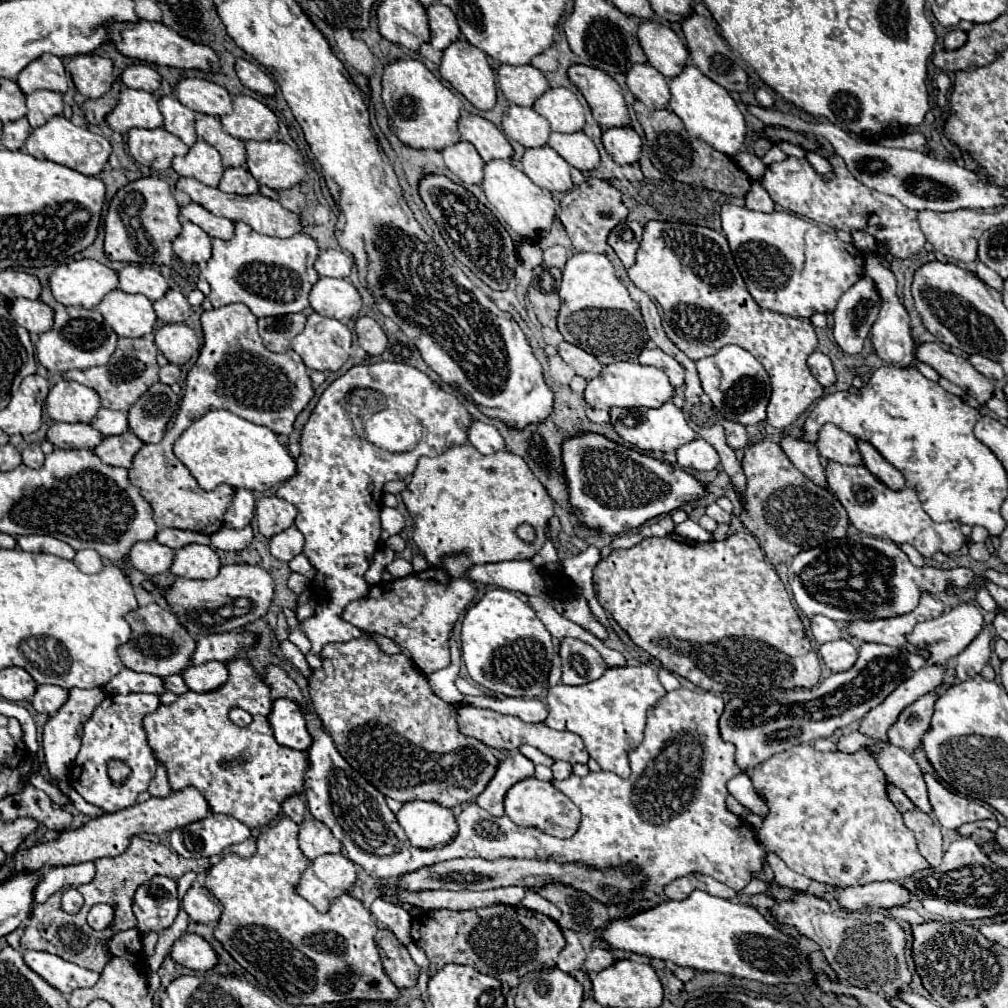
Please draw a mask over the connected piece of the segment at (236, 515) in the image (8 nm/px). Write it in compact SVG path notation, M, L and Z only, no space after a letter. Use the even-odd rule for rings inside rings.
M236 489L234 501L224 515L224 527L242 529L242 527L250 525L250 521L254 517L254 505L256 505L256 499L254 499L252 491Z

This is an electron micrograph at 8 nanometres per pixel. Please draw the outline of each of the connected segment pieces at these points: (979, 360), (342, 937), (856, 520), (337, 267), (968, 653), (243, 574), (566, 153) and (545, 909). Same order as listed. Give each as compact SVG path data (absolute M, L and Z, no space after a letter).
M972 355L972 357L970 357L970 363L972 363L972 367L974 367L978 373L982 373L982 375L988 377L988 379L1004 379L1004 377L1006 377L1002 365L998 365L998 363L992 361L992 359L986 359L986 357L982 357L982 355Z
M282 815L280 819L276 819L274 823L270 823L268 827L264 827L264 831L256 837L256 853L248 859L242 859L234 853L228 853L222 857L222 861L218 865L214 865L208 875L206 875L206 889L222 903L222 919L216 923L214 927L214 939L218 939L222 943L222 947L234 957L234 961L238 961L250 975L256 977L256 981L260 985L268 985L268 989L280 999L280 1001L286 1001L290 1005L324 1005L324 1003L340 1003L340 1001L346 1001L346 999L384 999L384 1001L394 1001L400 997L400 991L396 989L396 985L390 981L390 977L384 973L382 969L382 961L380 961L380 953L378 953L378 947L374 943L374 935L378 931L376 923L374 923L374 917L370 915L370 911L362 905L362 901L354 899L350 893L344 893L340 897L336 897L330 905L330 909L326 913L320 913L316 911L316 907L312 903L308 903L304 897L300 897L296 893L296 885L302 877L302 873L306 871L306 867L310 865L312 861L308 857L304 857L304 853L300 851L298 847L298 825Z
M830 461L826 467L826 479L832 495L844 505L850 523L860 533L878 539L890 539L896 545L910 543L924 557L932 557L934 553L950 555L952 551L958 551L966 543L966 537L962 535L958 523L930 521L928 513L922 509L918 501L918 495L912 489L906 487L902 491L892 491L886 485L882 485L882 481L878 481L866 467L848 467Z
M326 249L318 255L314 269L318 271L320 277L348 277L350 275L350 267L352 267L352 257L344 251L338 249Z
M986 623L986 627L980 631L980 635L962 651L956 655L956 683L968 681L976 677L982 667L990 659L990 643L996 639L996 631L992 623Z
M224 565L220 569L220 573L208 581L176 577L176 581L172 583L172 587L166 593L166 603L168 603L168 609L178 617L178 621L190 631L190 635L198 637L200 631L202 631L202 635L226 633L226 631L244 627L248 623L264 617L270 607L270 601L272 601L272 591L274 591L274 581L272 581L270 573L264 571L262 567L258 567L258 565Z
M552 133L548 145L578 171L594 171L600 165L600 155L592 139L582 133Z
M528 891L524 901L520 903L520 907L526 907L526 909L532 909L532 911L538 911L538 913L544 913L548 915L552 921L558 921L560 919L560 913L558 913L558 907L552 905L550 901L546 901L544 897L540 897L538 893L534 891Z

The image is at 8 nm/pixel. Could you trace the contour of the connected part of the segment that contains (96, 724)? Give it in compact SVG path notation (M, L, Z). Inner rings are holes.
M150 693L108 695L92 713L92 717L86 721L84 733L82 733L82 747L74 761L70 785L88 803L102 807L106 813L114 813L114 811L132 807L136 803L138 793L148 789L148 783L156 773L156 757L148 745L142 719L154 713L158 705L160 705L159 696L150 695ZM112 759L118 759L132 769L126 781L120 785L114 785L112 779L108 777L108 761Z

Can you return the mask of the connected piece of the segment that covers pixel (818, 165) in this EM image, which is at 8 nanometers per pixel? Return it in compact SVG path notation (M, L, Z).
M810 151L806 157L808 157L808 161L812 163L812 167L814 167L818 173L822 173L822 175L826 175L826 177L832 175L832 167L830 167L830 163L826 161L824 155L820 155L820 153L812 153L812 151Z

